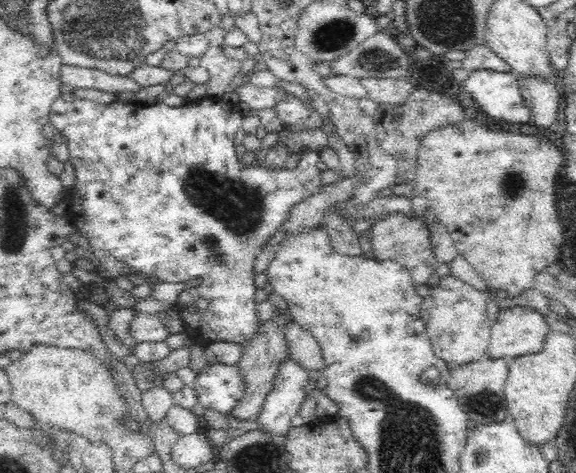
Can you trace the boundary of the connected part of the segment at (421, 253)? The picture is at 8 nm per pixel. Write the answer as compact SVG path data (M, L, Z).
M403 213L385 215L380 221L373 222L367 235L371 239L372 253L376 260L392 260L404 266L411 273L415 285L426 284L428 278L438 267L430 241L430 230L423 217L410 217Z

